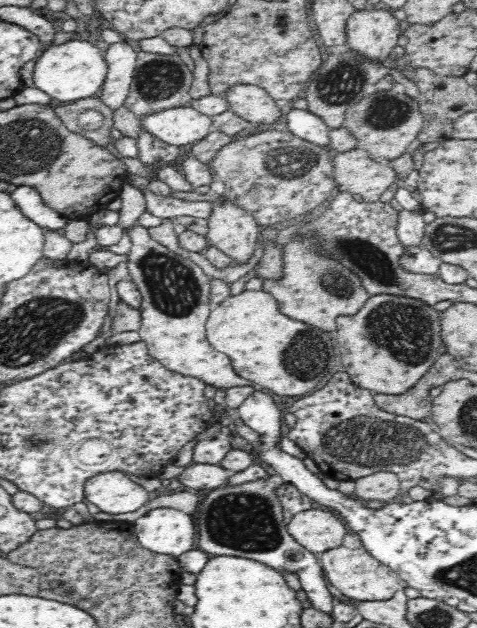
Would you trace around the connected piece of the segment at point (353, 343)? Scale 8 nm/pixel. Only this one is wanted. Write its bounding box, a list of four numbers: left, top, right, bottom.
[336,295,444,395]

